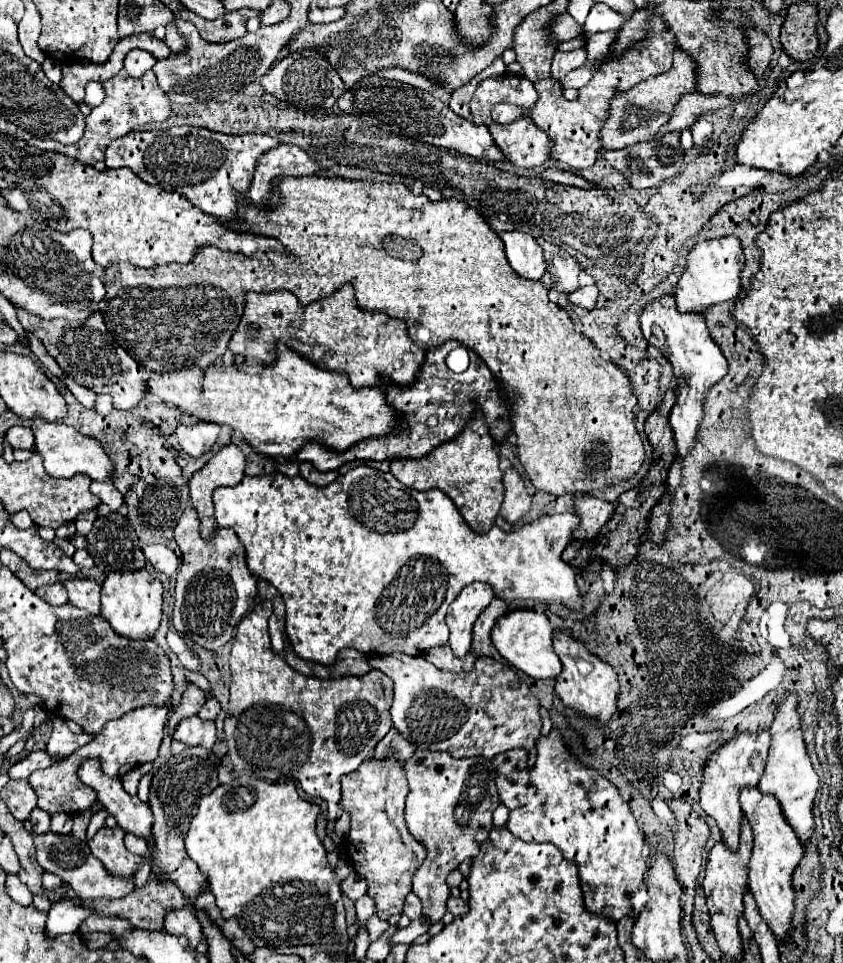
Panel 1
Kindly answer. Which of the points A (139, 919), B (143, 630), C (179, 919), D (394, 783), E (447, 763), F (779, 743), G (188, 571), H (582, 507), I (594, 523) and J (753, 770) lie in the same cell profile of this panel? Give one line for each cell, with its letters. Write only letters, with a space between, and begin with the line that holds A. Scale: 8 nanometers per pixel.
A
B
C
D
E
F
G
H I
J

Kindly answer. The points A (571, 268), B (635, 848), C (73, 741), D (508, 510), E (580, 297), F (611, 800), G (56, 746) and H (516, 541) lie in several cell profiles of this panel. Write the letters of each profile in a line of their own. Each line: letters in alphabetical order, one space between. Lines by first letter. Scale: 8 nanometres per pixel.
A
B F
C G
D
E
H

